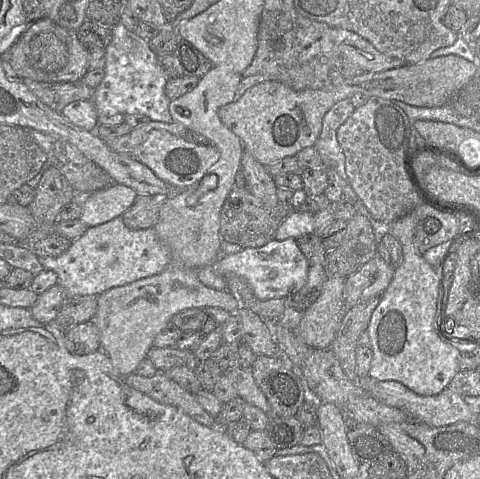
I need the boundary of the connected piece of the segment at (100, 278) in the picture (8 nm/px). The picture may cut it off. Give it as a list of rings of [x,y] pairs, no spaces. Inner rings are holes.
[[[122,216],[113,218],[97,226],[88,227],[85,233],[75,240],[70,240],[69,248],[56,257],[38,257],[41,265],[57,274],[57,284],[62,286],[70,297],[100,295],[114,287],[124,286],[164,271],[172,263],[172,255],[161,242],[154,227],[132,230],[125,226]]]

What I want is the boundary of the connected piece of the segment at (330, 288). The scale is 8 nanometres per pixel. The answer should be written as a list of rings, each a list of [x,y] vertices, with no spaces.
[[[328,276],[323,291],[310,305],[294,334],[314,349],[329,349],[348,312],[344,301],[345,278]]]

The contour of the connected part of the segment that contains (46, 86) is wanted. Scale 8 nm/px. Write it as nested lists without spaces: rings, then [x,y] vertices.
[[[30,78],[21,80],[39,100],[59,113],[73,101],[93,101],[94,98],[95,88],[87,86],[82,80],[74,82],[43,82]]]

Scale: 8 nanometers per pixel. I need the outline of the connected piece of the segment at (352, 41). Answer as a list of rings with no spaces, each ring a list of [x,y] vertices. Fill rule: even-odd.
[[[332,27],[332,40],[339,55],[364,72],[383,72],[406,65],[398,58],[379,52],[368,40],[349,30]]]

